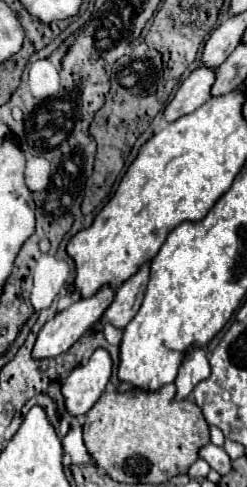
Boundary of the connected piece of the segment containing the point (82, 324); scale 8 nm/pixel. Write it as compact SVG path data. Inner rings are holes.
M105 284L105 286L101 286L93 296L81 298L81 300L77 300L75 304L71 304L69 308L65 308L63 312L57 312L57 314L41 328L41 332L39 332L39 336L37 336L37 342L35 342L35 348L33 348L33 356L35 356L37 360L43 360L43 358L53 358L53 356L59 356L59 354L67 352L89 328L93 328L93 326L99 322L99 318L103 316L103 312L111 306L113 298L115 298L115 288L113 288L111 284Z

